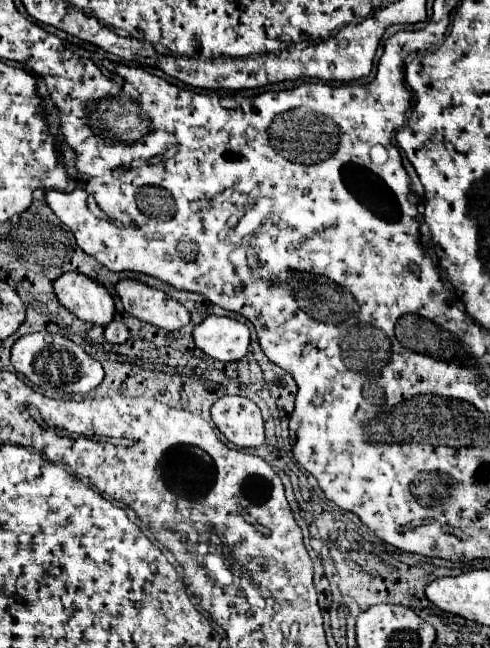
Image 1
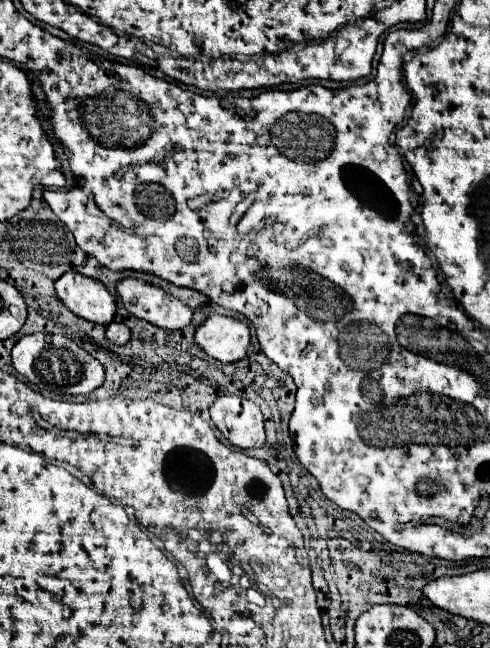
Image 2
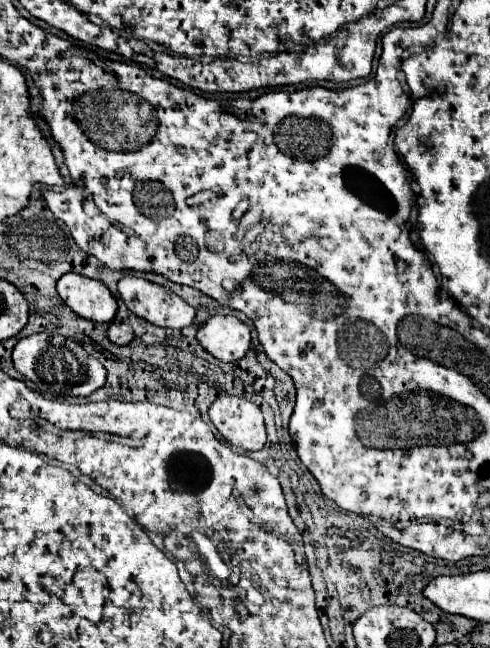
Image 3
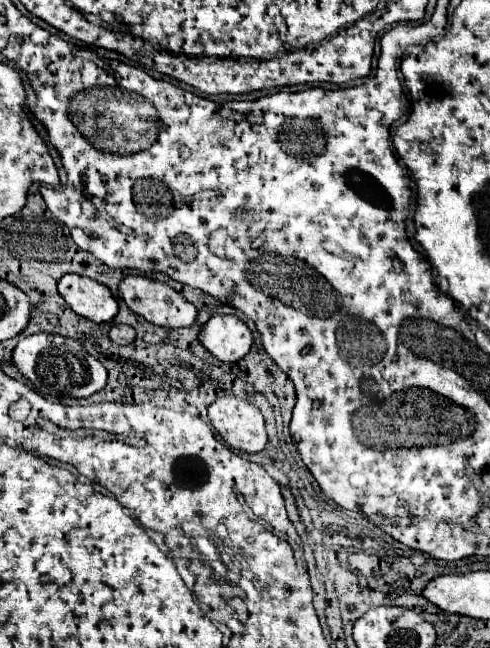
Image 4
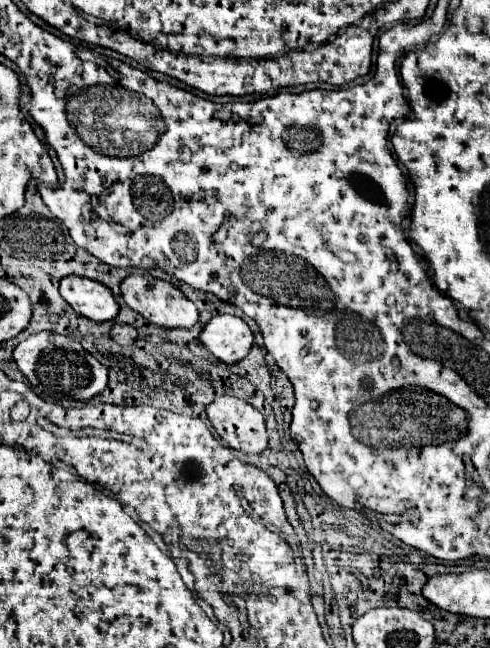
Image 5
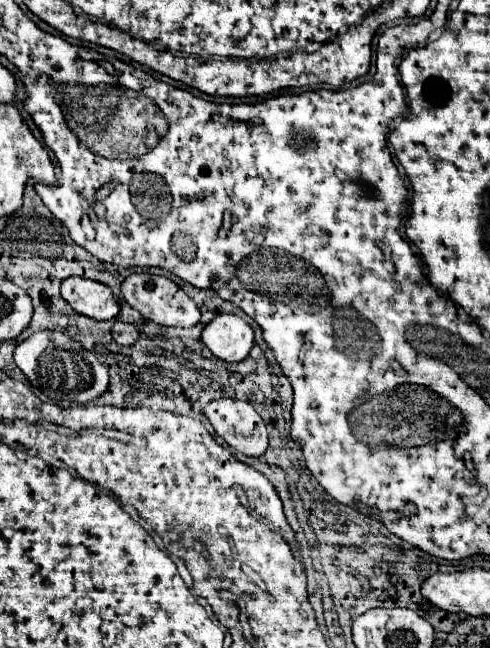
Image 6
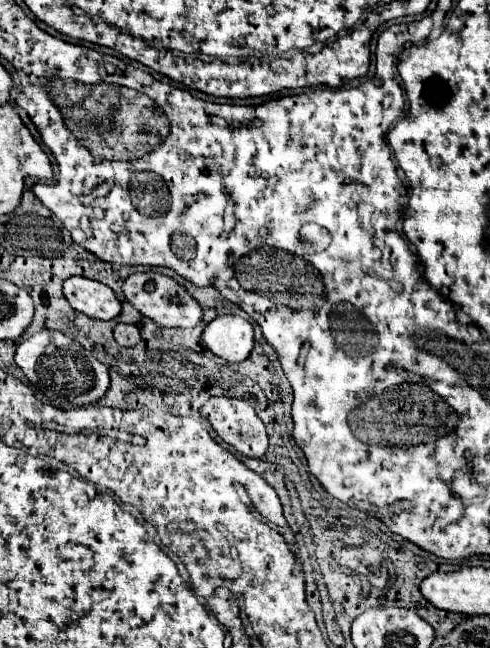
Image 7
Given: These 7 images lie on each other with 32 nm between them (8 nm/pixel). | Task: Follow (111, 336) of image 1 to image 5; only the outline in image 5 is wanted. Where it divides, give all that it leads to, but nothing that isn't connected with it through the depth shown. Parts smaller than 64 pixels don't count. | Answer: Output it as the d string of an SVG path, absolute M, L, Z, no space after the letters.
M114 324L112 330L110 330L110 336L112 336L114 342L126 346L126 344L134 342L138 334L136 334L136 328L132 328L132 326L128 326L128 324Z

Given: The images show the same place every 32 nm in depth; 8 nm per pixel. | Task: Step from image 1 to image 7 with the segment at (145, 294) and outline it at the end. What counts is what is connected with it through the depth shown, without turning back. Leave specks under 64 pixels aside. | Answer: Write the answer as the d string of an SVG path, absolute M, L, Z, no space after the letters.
M136 272L130 274L122 284L124 298L146 318L154 320L160 326L178 326L178 328L192 328L202 320L202 308L198 302L186 292L184 286L174 282L172 278L158 274L158 272Z

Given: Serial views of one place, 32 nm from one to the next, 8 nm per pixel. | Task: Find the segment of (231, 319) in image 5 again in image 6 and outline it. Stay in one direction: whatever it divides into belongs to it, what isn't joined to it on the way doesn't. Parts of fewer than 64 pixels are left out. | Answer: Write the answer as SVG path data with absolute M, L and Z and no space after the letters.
M216 314L214 320L202 330L202 342L216 358L240 362L254 346L254 332L240 316Z

